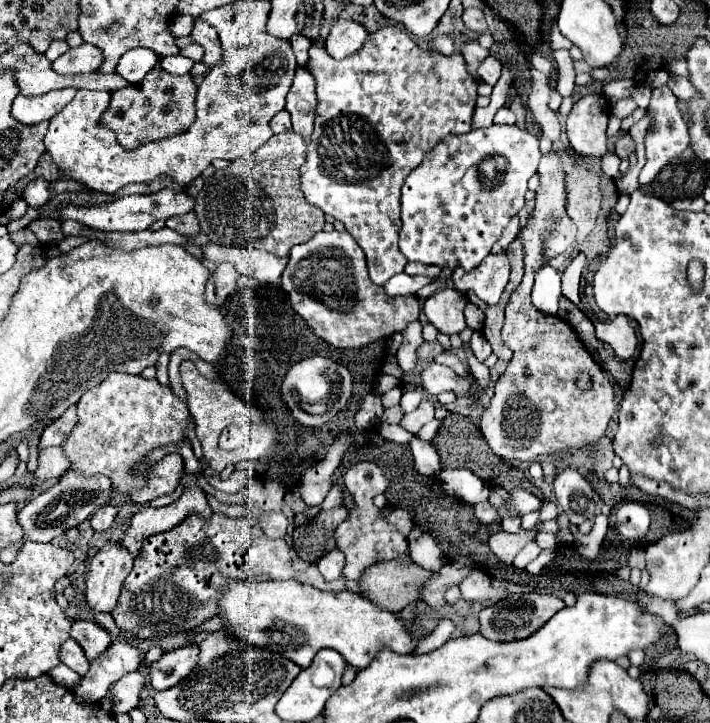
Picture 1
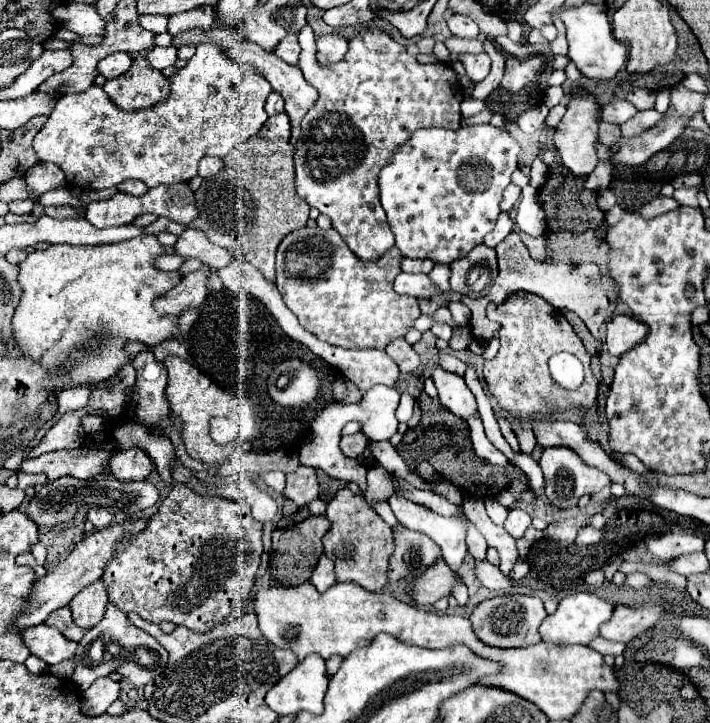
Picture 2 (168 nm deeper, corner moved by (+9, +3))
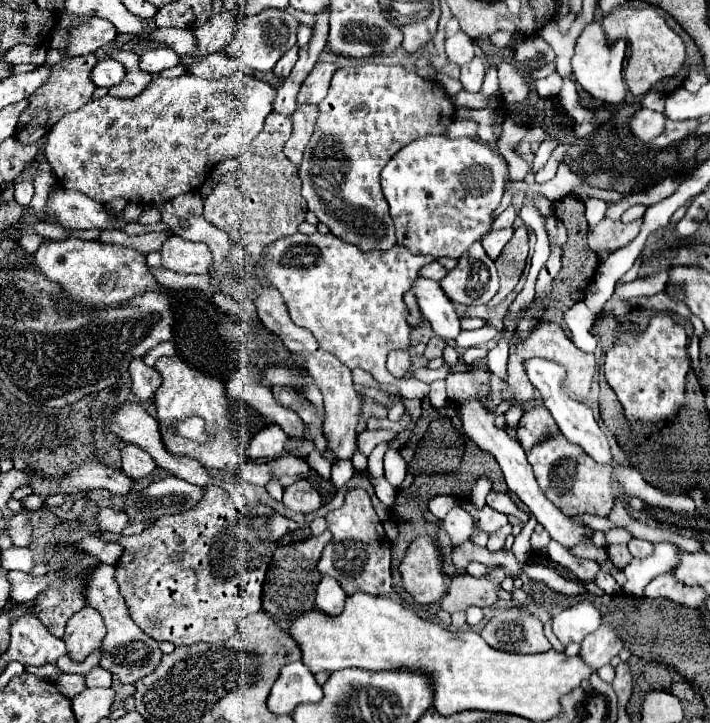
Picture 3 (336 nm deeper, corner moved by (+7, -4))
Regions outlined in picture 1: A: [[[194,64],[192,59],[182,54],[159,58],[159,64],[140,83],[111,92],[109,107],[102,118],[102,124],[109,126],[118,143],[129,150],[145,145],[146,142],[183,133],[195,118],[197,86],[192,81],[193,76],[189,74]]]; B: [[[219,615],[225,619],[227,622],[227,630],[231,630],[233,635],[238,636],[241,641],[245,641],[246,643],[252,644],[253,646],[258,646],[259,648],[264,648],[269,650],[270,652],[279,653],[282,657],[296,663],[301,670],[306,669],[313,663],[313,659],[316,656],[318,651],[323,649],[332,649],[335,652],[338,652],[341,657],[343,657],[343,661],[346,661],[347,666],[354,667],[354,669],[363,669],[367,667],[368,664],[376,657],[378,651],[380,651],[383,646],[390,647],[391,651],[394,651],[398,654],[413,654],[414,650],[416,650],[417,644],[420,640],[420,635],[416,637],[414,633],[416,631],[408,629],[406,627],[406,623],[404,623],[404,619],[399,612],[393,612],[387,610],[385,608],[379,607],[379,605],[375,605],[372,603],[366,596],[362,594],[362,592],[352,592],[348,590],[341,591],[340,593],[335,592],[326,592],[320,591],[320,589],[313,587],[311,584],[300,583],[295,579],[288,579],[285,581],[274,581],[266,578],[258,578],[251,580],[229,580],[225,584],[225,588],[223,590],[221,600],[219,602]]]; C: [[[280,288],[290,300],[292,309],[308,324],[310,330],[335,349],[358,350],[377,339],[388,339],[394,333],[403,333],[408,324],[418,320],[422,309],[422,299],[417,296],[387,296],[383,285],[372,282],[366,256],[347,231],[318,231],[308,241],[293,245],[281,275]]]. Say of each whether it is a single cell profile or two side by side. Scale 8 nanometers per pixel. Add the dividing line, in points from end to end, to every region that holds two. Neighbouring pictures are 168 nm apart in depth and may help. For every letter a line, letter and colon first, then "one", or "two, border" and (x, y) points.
A: two, border (158, 65), (171, 74), (188, 74)
B: one
C: one

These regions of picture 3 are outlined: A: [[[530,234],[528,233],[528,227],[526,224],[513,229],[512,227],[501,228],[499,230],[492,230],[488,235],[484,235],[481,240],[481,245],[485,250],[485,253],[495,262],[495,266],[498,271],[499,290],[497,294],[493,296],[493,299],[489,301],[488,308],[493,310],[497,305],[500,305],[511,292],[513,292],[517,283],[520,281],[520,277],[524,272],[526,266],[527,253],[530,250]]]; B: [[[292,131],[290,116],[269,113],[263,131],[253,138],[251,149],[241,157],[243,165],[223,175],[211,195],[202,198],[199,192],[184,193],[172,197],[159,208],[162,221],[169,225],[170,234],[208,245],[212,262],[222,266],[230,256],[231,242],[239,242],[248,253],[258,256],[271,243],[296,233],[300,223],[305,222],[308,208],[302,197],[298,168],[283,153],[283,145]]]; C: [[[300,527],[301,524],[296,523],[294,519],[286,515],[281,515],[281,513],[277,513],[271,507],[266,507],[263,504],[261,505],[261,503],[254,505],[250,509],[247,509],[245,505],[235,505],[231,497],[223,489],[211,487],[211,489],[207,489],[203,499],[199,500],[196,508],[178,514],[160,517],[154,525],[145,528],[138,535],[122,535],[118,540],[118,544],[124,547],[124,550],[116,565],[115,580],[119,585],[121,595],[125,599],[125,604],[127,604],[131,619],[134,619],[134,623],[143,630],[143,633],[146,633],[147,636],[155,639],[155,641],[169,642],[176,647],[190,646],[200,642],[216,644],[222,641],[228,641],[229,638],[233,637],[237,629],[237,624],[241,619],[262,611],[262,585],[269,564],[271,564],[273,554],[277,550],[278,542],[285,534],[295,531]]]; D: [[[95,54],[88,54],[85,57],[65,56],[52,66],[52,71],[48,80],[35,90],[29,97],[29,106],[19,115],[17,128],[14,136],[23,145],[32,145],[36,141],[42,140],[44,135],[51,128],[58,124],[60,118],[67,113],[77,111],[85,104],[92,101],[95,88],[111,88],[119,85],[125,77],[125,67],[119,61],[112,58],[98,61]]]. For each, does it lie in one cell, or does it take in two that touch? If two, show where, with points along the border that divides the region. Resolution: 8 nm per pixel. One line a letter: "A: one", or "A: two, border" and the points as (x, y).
A: two, border (514, 230), (505, 246), (495, 261)
B: two, border (204, 198), (203, 216), (208, 222), (221, 228), (231, 241)
C: one
D: two, border (98, 61), (90, 69), (88, 75), (95, 87)

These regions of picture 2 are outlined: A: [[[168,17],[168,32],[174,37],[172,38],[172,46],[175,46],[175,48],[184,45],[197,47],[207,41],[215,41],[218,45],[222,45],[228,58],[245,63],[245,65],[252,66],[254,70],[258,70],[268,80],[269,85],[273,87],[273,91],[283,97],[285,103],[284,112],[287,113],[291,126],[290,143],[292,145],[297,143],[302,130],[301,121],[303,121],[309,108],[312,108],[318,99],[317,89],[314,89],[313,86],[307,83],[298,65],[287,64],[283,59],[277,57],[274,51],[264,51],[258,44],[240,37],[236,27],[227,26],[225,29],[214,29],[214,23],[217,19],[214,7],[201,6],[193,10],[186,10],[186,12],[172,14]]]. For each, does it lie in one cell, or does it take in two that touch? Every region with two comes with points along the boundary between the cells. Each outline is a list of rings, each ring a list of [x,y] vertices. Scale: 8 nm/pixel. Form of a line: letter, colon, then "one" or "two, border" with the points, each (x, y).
A: two, border (213, 27), (208, 30), (188, 29), (174, 37)

